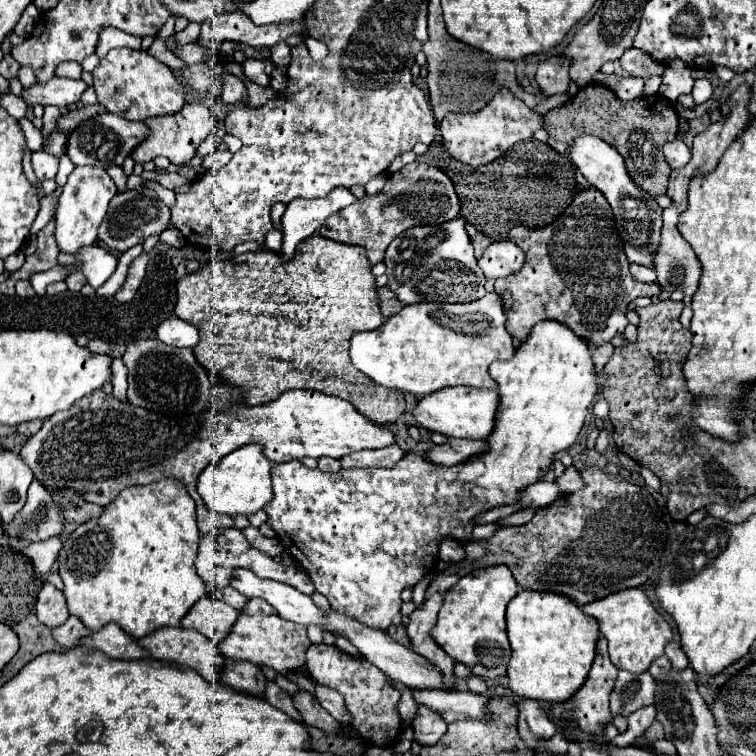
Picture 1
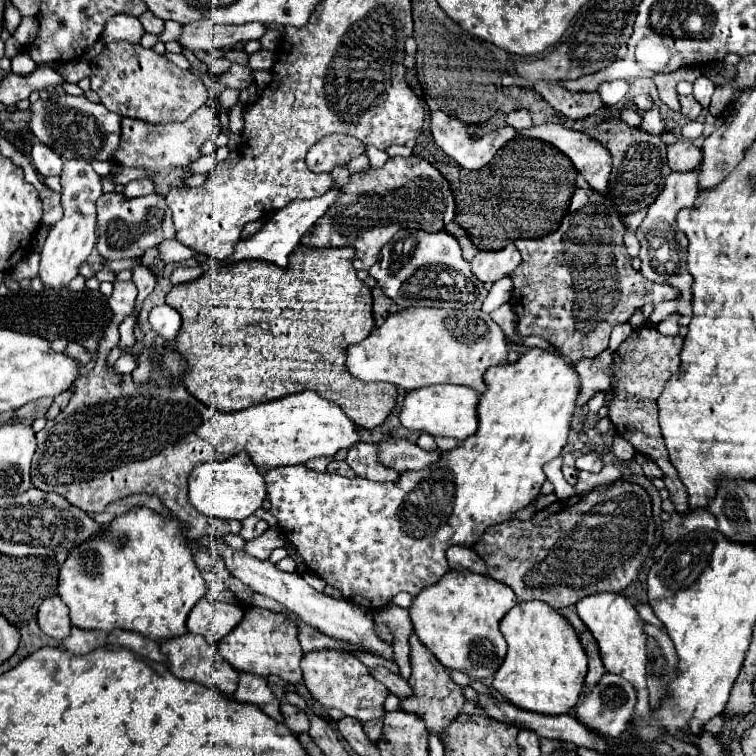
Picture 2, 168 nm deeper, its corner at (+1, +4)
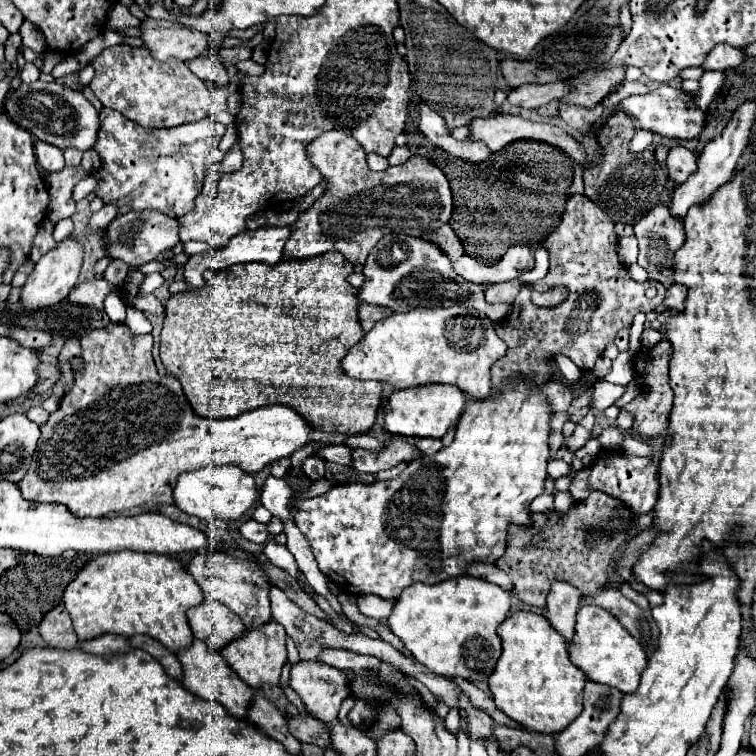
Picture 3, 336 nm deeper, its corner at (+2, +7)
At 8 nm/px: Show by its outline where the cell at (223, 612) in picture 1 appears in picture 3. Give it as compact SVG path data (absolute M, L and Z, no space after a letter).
M202 602L186 612L194 638L204 640L210 650L220 652L230 640L244 632L240 616L218 602Z

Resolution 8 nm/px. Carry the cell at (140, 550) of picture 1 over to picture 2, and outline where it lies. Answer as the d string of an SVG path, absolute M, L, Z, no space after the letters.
M141 507L121 515L121 519L115 519L109 527L117 527L117 531L129 531L129 543L125 543L125 547L113 547L109 539L93 539L93 543L75 547L61 567L57 589L63 603L71 609L71 623L89 631L135 631L155 641L185 635L185 619L195 603L205 595L205 581L195 567L189 541L183 537L177 519L161 519L161 515L153 515L153 511Z

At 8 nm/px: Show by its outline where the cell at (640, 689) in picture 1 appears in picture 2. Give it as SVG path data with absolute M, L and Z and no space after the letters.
M605 673L603 679L597 683L597 687L593 687L593 691L589 691L583 697L583 701L577 705L575 717L591 733L595 733L599 737L615 739L615 737L619 737L627 729L629 719L631 719L633 709L635 709L635 701L637 701L635 691L633 691L633 687L629 687L629 683L625 683L625 679L621 679L619 675Z

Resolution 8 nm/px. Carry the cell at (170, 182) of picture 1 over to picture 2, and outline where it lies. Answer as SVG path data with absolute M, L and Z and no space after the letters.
M137 179L137 181L131 181L125 185L123 197L135 199L139 195L149 195L149 193L153 193L153 181L151 179Z

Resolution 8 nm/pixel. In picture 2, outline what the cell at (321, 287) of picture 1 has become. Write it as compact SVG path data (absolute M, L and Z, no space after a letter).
M297 247L293 251L293 255L289 257L289 265L285 269L281 269L281 267L277 267L273 263L265 263L265 261L241 261L241 263L235 263L235 265L229 263L229 265L223 265L223 267L213 267L213 269L205 271L197 281L173 287L167 293L165 299L167 299L167 305L171 305L175 311L179 311L179 315L183 319L181 331L177 333L177 337L173 341L173 347L183 355L183 359L187 363L187 373L183 375L183 385L187 387L187 391L193 397L203 401L207 407L213 407L213 409L217 409L221 413L233 413L233 411L241 411L241 409L247 409L247 407L257 405L257 403L275 401L275 399L281 399L285 395L293 395L293 393L301 393L301 391L311 389L311 391L319 393L321 397L325 397L327 401L337 403L343 409L343 413L349 419L353 419L353 423L357 423L357 427L373 429L373 427L379 427L385 421L385 417L391 413L393 405L397 403L397 389L395 389L395 385L377 383L375 389L369 389L371 385L365 385L359 379L353 379L353 375L349 375L349 371L345 367L347 347L351 343L363 341L375 327L373 313L371 313L371 289L363 281L357 279L357 273L353 269L353 249L351 247L325 249L325 251L313 251L311 247Z

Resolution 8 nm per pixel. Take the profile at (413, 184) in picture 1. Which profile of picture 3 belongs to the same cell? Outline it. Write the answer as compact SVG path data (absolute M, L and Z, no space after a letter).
M340 130L324 132L312 144L308 144L306 152L310 162L322 172L322 176L326 176L328 188L292 224L292 236L284 246L286 258L312 258L330 250L338 250L346 256L350 264L364 264L370 250L384 234L402 230L404 234L410 234L410 236L426 236L428 232L434 232L442 224L446 224L452 216L452 192L446 176L442 174L440 168L436 168L432 162L428 162L422 156L412 156L408 162L400 166L390 166L384 172L374 172L368 168L366 154L363 148L360 148L360 144L356 144L352 136Z

